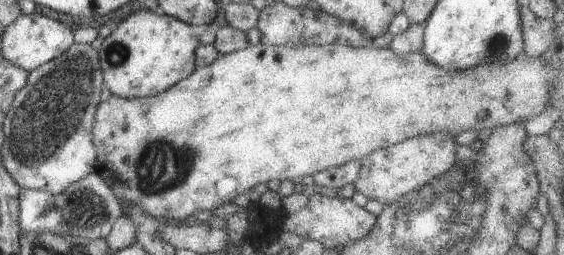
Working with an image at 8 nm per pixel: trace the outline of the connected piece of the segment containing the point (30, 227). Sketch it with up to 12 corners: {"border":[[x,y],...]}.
{"border":[[97,171],[59,195],[23,188],[22,231],[107,238],[122,216]]}

